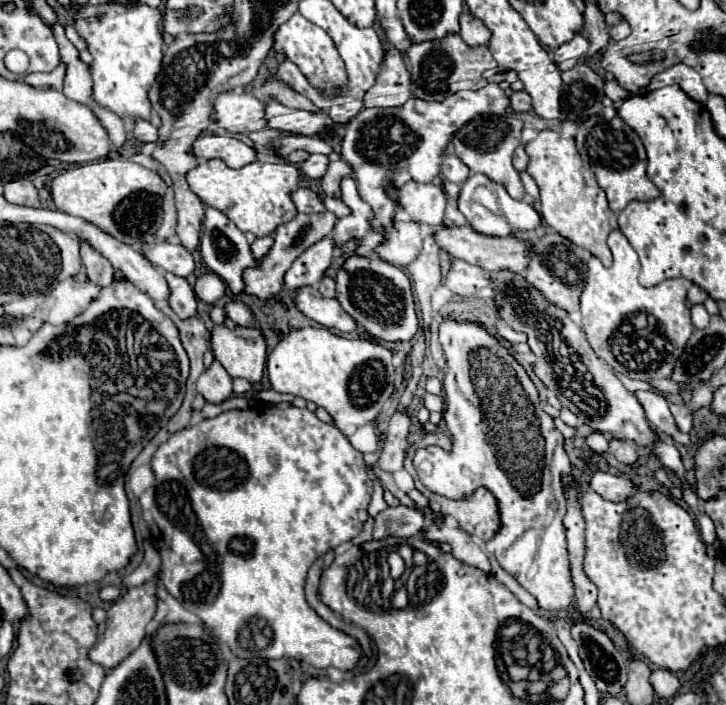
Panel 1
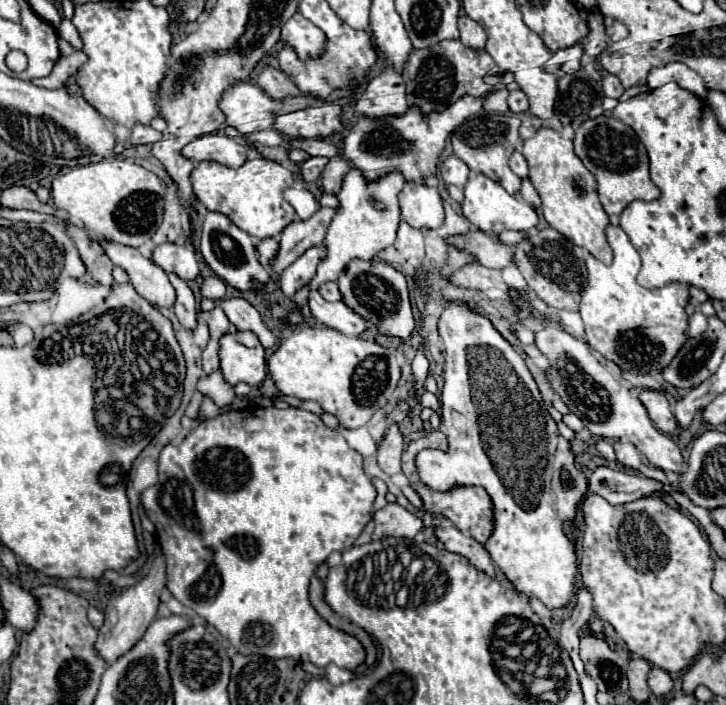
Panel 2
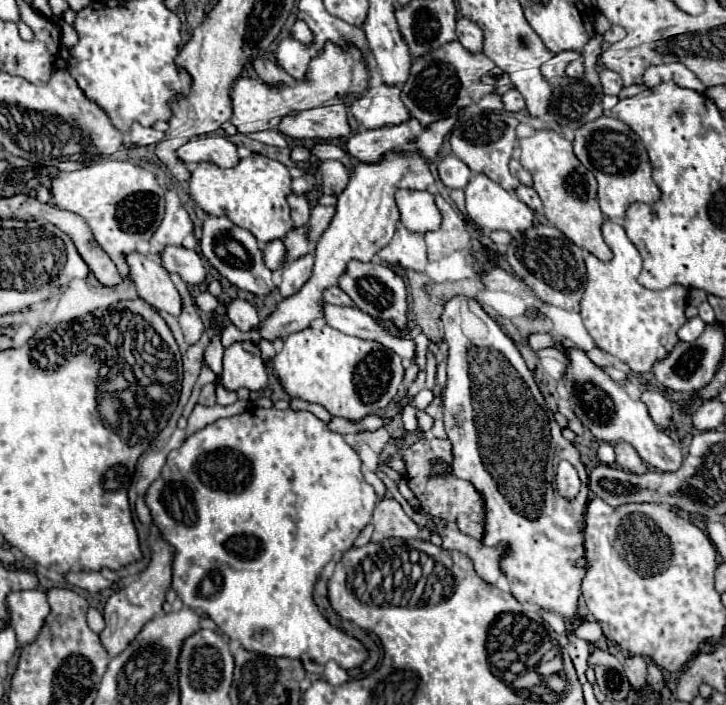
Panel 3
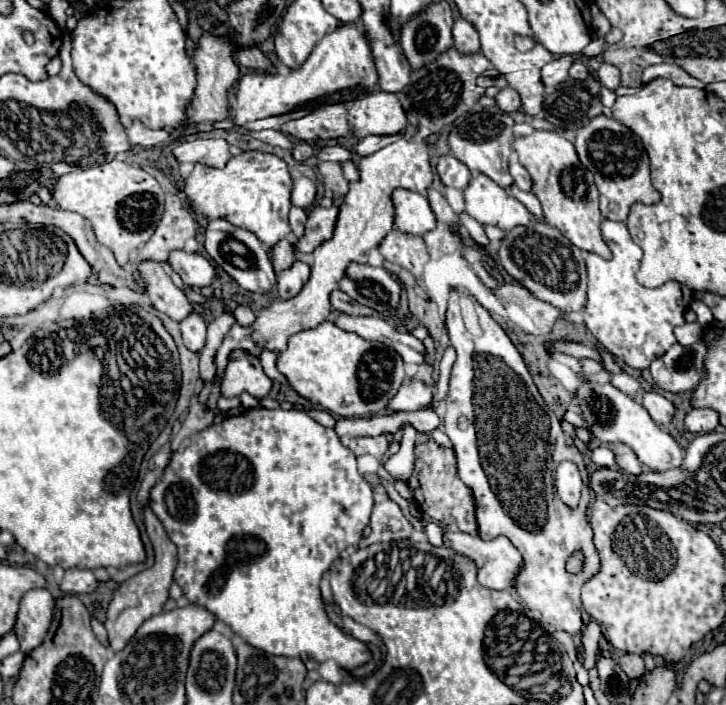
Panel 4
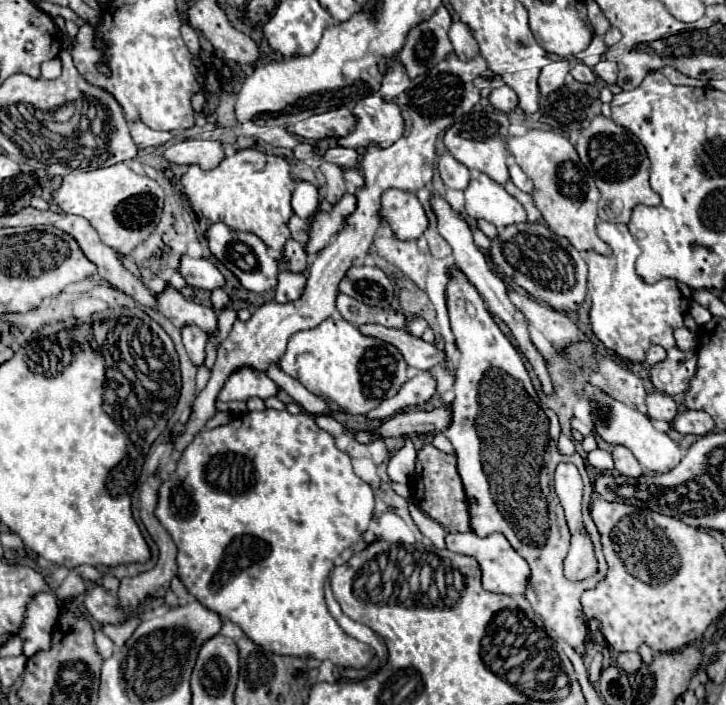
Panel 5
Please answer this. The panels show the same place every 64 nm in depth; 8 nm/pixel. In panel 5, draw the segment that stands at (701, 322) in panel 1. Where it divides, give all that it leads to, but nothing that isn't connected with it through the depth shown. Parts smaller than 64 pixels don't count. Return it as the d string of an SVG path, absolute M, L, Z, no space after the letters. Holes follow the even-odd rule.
M678 328L674 332L674 338L676 338L676 346L680 350L690 350L690 348L696 346L696 334L690 332L688 328Z

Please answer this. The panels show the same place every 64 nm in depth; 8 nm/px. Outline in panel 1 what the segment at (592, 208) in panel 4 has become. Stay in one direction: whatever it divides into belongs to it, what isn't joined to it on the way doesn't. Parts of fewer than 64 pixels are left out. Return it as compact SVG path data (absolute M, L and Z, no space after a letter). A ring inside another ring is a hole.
M540 130L538 136L526 144L528 174L534 178L540 190L540 214L552 230L568 238L580 248L590 250L604 266L612 264L612 252L606 238L618 228L616 214L608 208L604 190L598 186L594 172L580 160L574 140L562 138L554 130Z

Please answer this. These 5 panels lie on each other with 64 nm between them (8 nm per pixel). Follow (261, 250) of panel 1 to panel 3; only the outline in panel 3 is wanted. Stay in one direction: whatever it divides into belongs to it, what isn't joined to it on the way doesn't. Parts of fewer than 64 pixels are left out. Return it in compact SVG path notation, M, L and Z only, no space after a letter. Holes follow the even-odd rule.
M274 240L272 244L264 246L264 262L268 264L270 270L282 268L282 264L286 262L286 248L282 240Z

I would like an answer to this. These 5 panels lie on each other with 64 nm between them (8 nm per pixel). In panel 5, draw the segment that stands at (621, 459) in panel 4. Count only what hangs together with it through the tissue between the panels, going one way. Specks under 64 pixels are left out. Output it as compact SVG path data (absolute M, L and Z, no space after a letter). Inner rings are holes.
M614 446L612 450L612 458L614 458L614 468L622 474L622 476L632 476L632 478L640 478L642 466L638 464L638 460L634 458L634 454L624 448L624 446Z

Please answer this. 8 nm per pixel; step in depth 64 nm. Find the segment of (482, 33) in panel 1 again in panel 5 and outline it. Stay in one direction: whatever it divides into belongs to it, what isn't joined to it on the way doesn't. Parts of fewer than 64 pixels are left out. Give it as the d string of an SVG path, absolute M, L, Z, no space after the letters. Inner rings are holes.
M454 22L448 36L450 36L450 42L454 46L454 54L460 60L472 60L478 54L478 44L476 44L472 32L468 32L466 24Z

